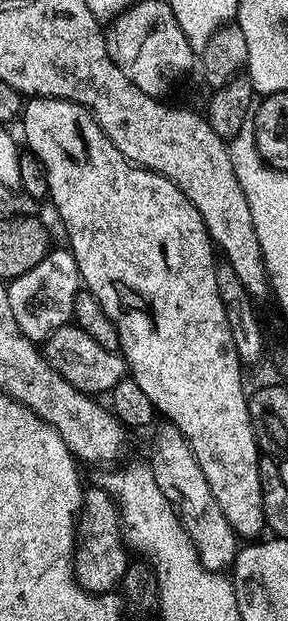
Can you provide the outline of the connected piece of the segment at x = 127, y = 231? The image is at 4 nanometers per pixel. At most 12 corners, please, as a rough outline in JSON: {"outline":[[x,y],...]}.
{"outline":[[88,109],[20,113],[81,283],[235,536],[266,523],[204,218]]}

